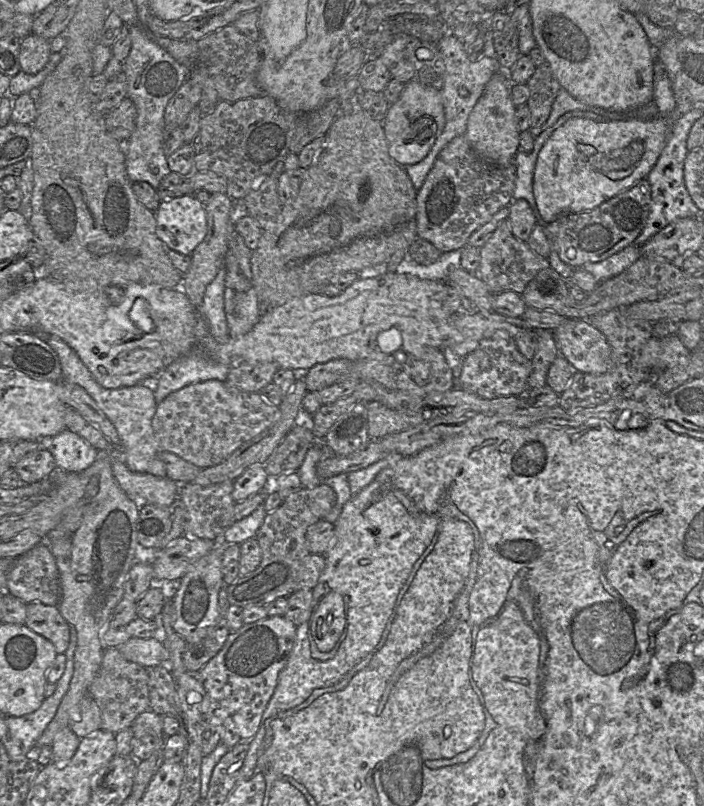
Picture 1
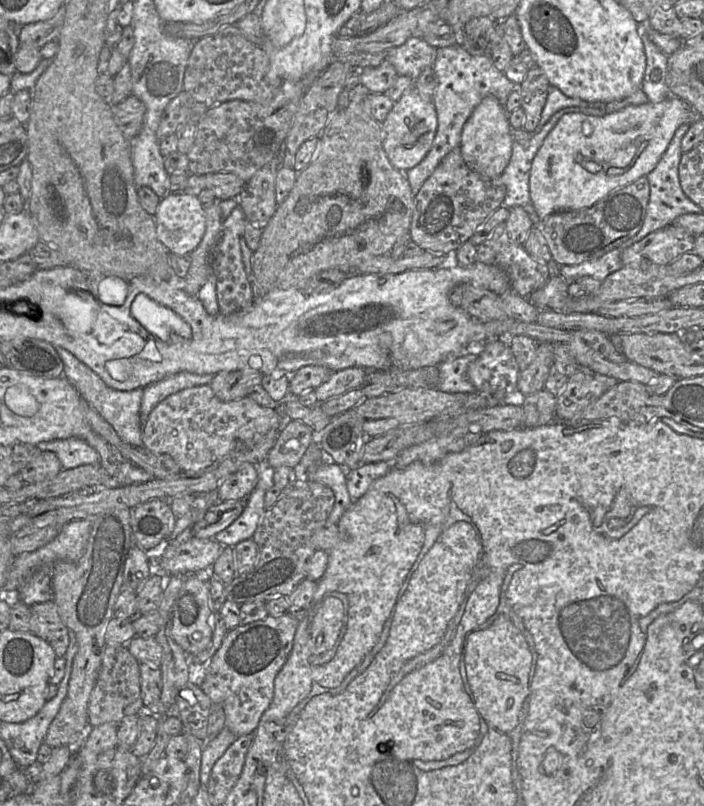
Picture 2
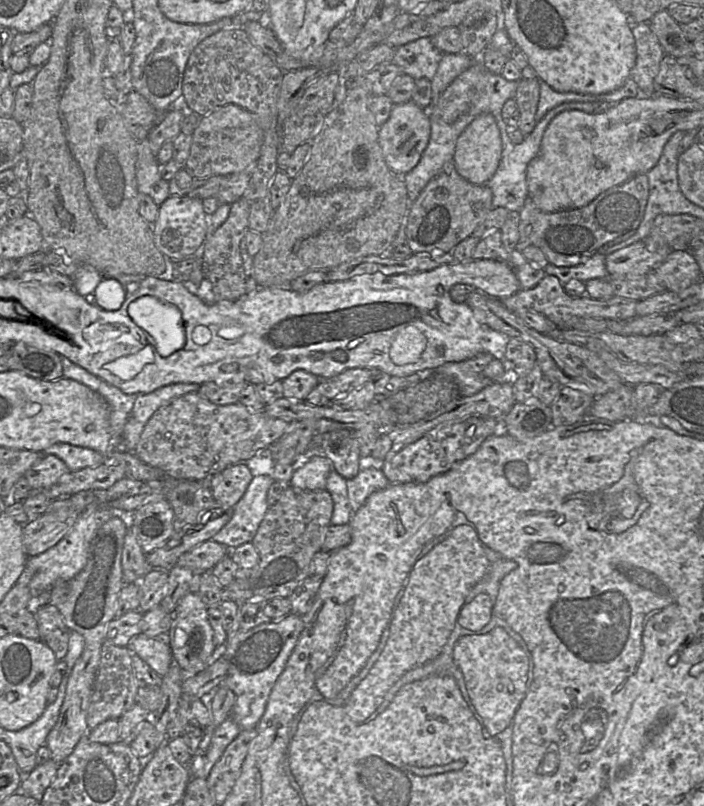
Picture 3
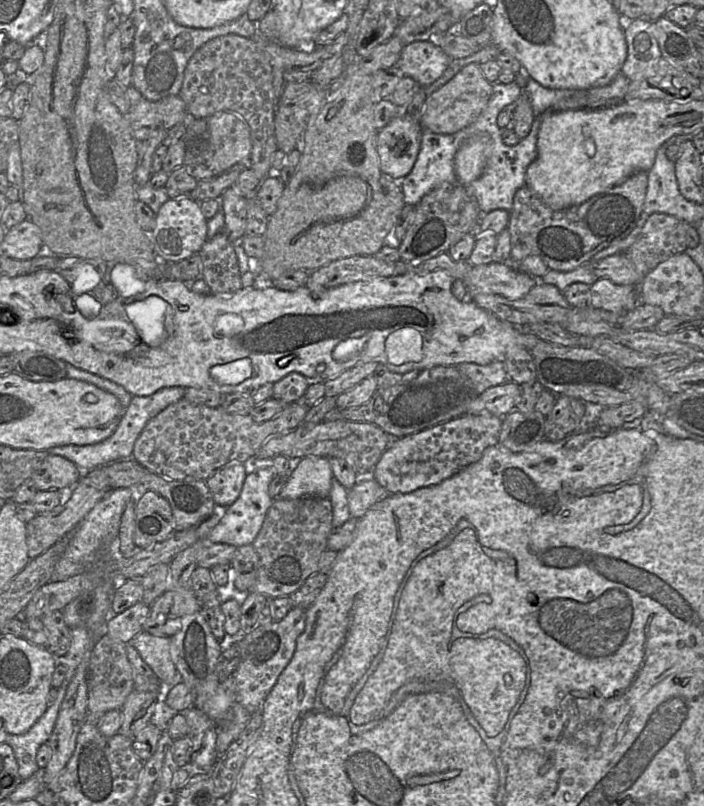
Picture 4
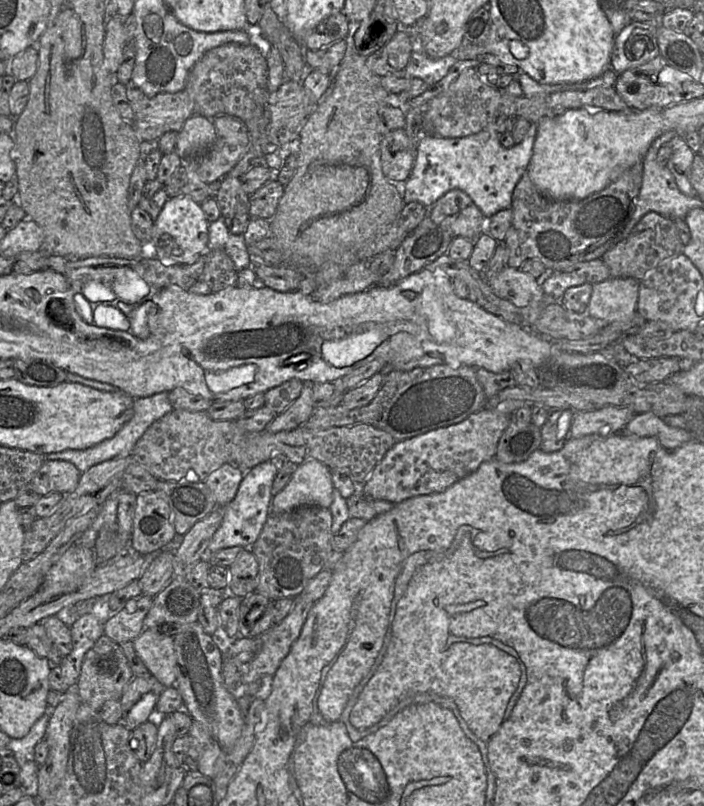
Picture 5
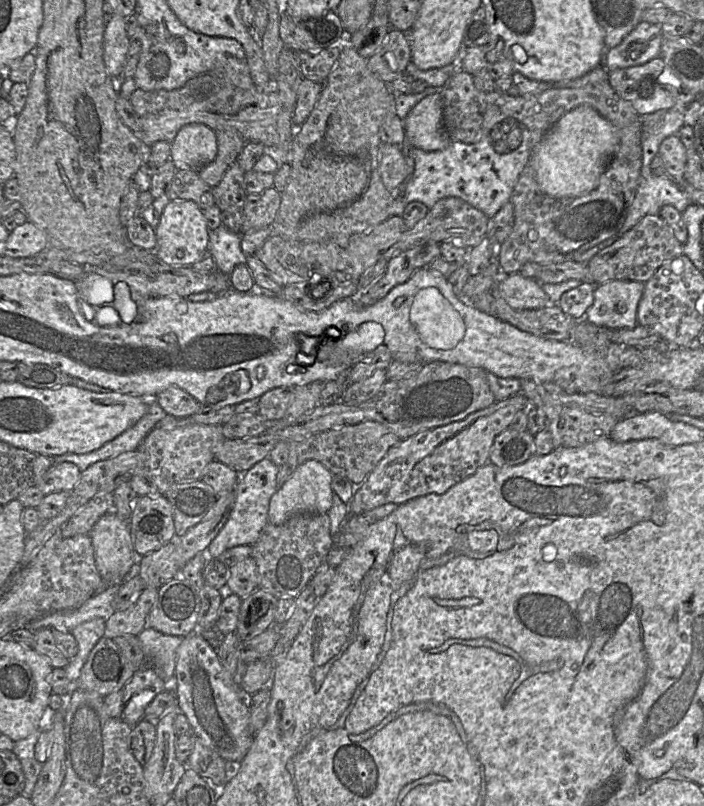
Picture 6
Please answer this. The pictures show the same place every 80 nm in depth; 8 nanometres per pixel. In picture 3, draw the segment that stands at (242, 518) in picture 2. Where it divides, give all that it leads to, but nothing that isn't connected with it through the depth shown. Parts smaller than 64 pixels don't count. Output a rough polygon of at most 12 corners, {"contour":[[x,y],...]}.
{"contour":[[270,475],[253,477],[211,540],[230,552],[251,542],[270,507]]}

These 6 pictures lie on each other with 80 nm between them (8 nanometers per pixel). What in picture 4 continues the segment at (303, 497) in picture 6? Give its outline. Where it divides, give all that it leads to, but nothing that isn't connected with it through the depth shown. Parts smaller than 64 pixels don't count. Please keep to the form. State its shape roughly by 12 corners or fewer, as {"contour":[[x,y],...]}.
{"contour":[[306,456],[278,498],[326,498],[332,469],[326,457]]}

